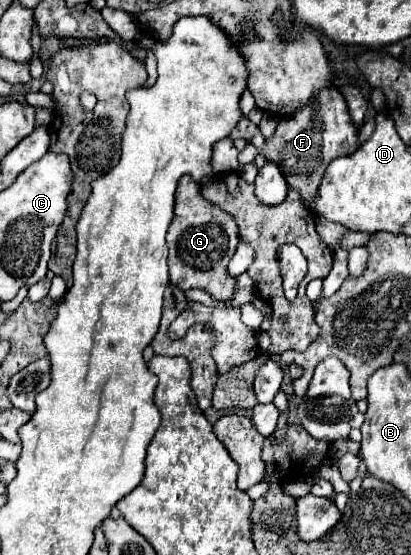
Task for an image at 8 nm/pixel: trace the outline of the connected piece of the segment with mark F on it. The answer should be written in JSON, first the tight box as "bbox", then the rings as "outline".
{"bbox":[260,88,360,214],"outline":[[[328,88],[316,94],[316,108],[306,106],[298,110],[298,114],[292,114],[292,118],[282,120],[278,124],[276,134],[272,140],[266,140],[264,148],[260,150],[270,162],[280,164],[282,162],[282,172],[286,182],[290,184],[292,190],[300,192],[302,204],[310,208],[310,212],[316,214],[314,200],[318,196],[320,180],[326,170],[326,166],[338,158],[338,156],[348,156],[360,148],[360,128],[352,126],[352,118],[348,114],[346,102],[340,96],[338,88]]]}

